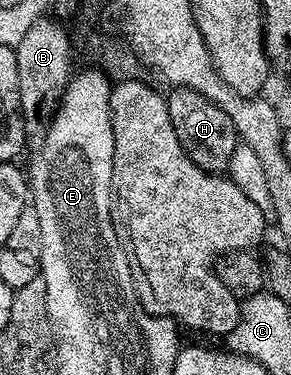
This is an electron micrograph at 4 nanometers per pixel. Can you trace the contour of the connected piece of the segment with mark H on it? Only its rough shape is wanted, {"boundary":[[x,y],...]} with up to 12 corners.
{"boundary":[[178,85],[167,111],[183,151],[224,174],[239,143],[207,95]]}

